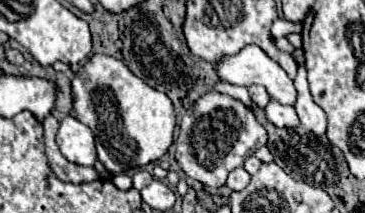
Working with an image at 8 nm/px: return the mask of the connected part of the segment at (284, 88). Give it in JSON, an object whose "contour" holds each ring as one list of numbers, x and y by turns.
{"contour":[[257,45,243,47,237,55,225,55,215,63,219,79,231,85,263,85,271,99,293,105,297,91,287,73]]}

